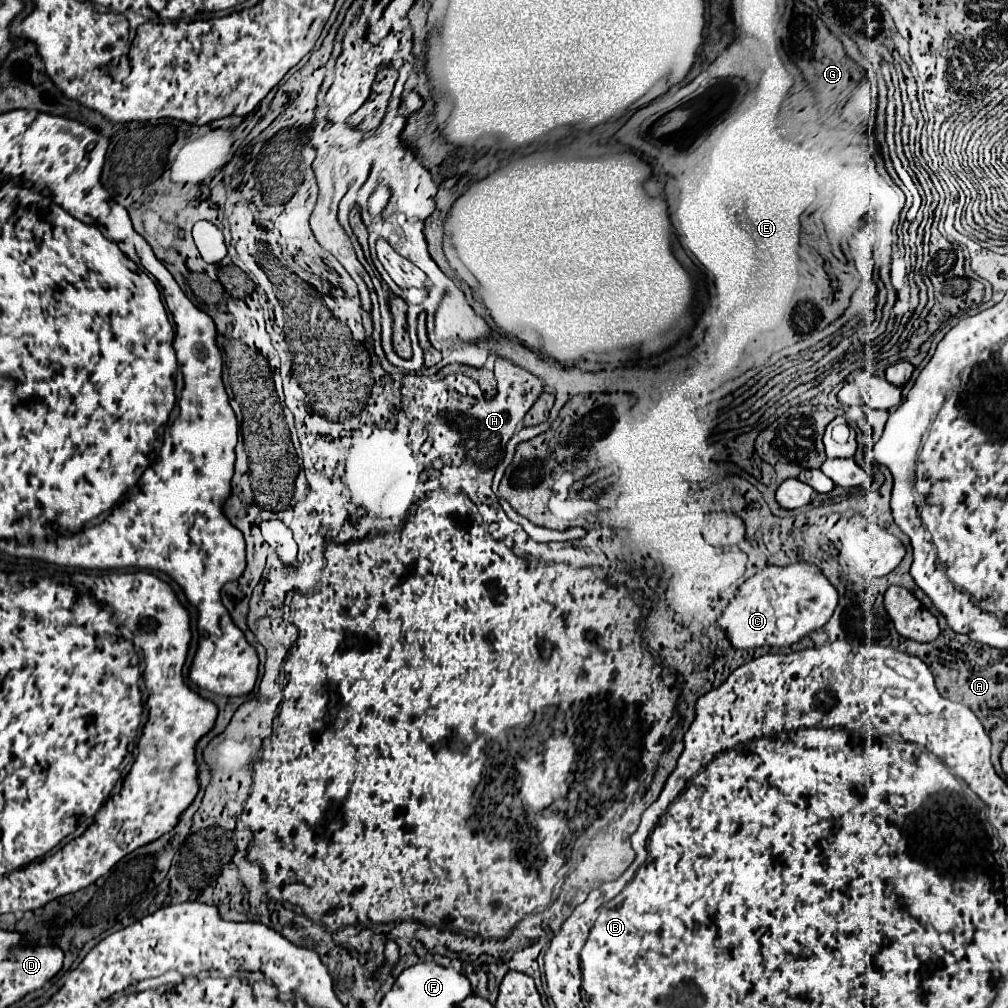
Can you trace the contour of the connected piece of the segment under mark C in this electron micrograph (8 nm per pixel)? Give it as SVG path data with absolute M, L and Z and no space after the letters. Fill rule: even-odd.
M795 561L783 567L767 565L749 577L717 619L733 649L791 647L809 633L821 629L837 607L837 589L809 561Z

